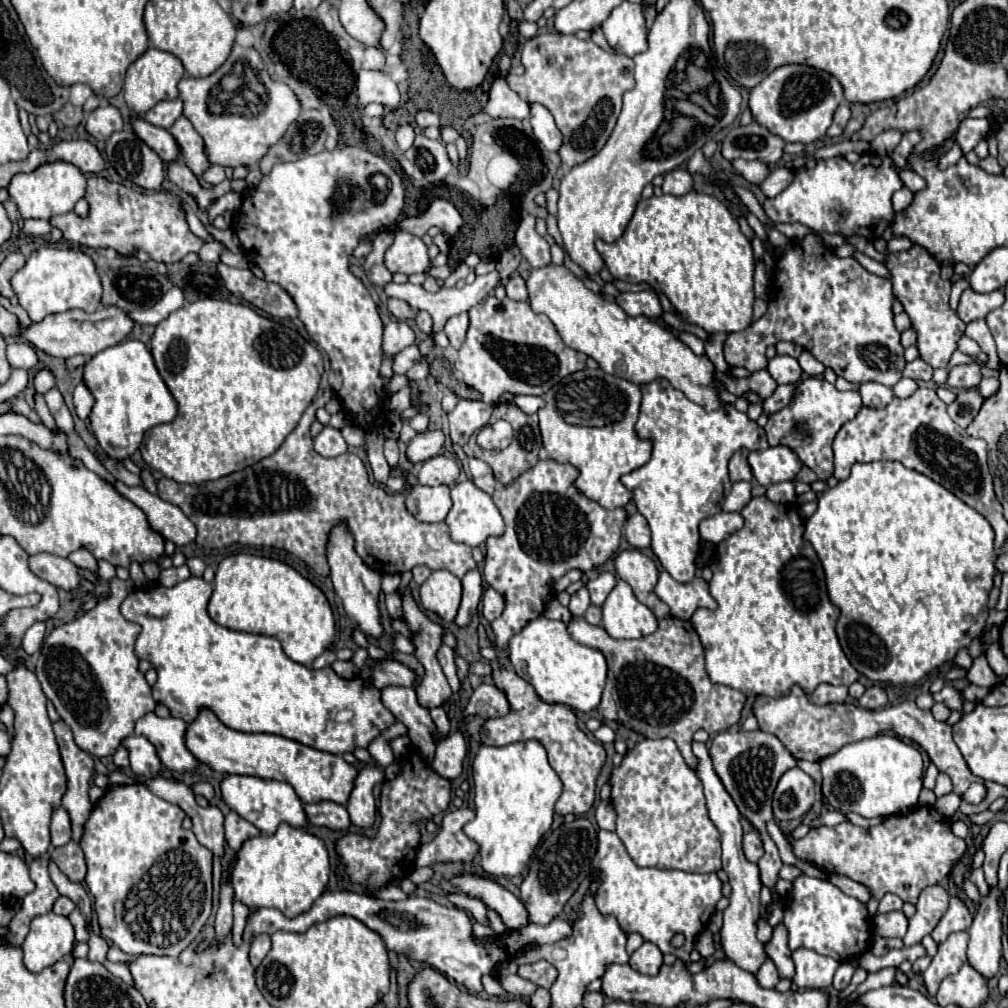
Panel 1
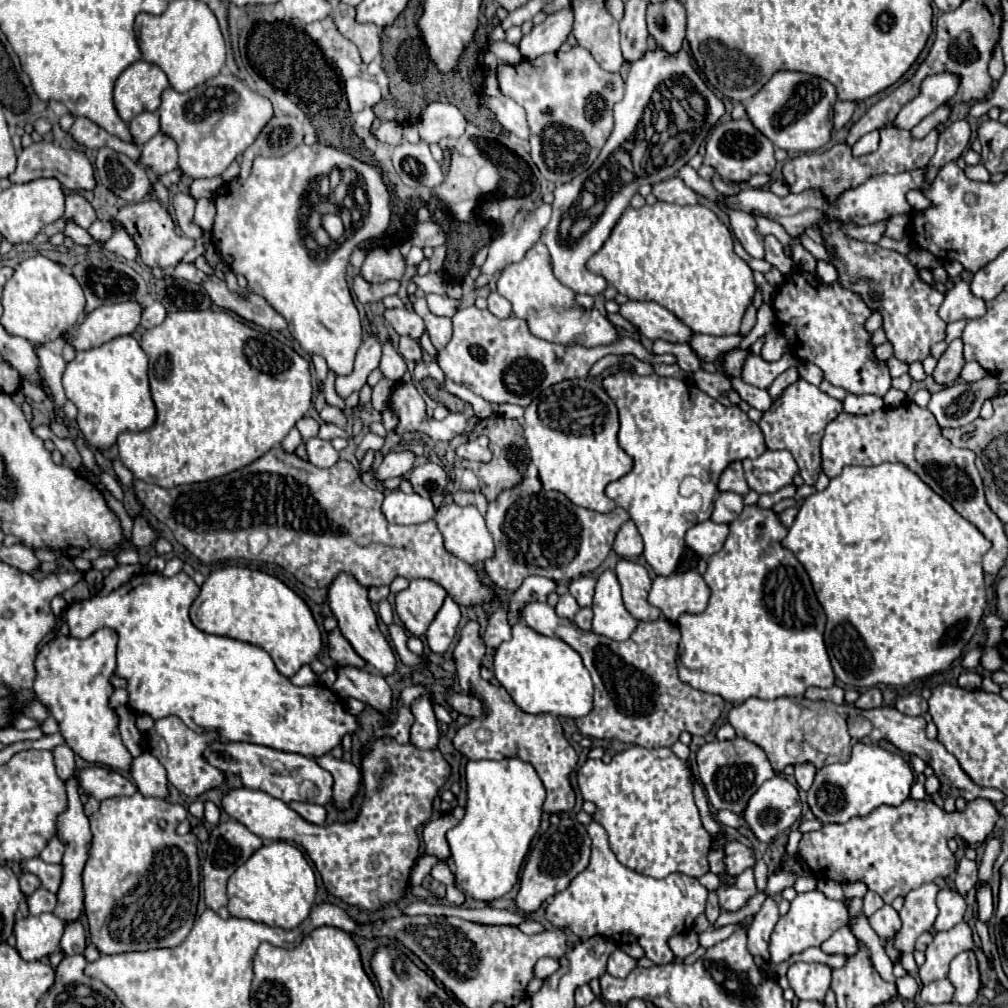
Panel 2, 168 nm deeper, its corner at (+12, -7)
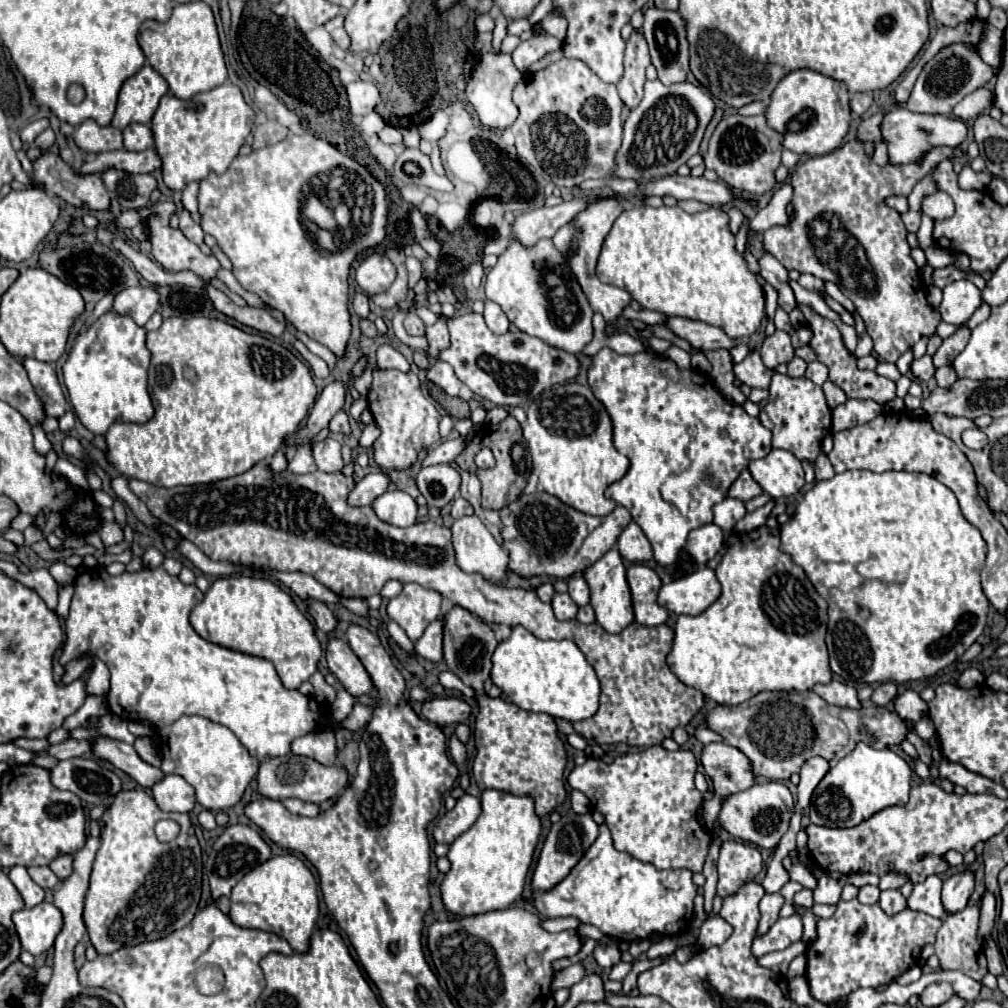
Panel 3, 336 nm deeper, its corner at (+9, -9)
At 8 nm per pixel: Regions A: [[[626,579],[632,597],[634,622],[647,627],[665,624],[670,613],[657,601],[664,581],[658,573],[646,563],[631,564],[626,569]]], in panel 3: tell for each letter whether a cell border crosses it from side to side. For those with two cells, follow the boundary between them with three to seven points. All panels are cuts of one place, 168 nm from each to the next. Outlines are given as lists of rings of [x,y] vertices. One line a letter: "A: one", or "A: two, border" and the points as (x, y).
A: one

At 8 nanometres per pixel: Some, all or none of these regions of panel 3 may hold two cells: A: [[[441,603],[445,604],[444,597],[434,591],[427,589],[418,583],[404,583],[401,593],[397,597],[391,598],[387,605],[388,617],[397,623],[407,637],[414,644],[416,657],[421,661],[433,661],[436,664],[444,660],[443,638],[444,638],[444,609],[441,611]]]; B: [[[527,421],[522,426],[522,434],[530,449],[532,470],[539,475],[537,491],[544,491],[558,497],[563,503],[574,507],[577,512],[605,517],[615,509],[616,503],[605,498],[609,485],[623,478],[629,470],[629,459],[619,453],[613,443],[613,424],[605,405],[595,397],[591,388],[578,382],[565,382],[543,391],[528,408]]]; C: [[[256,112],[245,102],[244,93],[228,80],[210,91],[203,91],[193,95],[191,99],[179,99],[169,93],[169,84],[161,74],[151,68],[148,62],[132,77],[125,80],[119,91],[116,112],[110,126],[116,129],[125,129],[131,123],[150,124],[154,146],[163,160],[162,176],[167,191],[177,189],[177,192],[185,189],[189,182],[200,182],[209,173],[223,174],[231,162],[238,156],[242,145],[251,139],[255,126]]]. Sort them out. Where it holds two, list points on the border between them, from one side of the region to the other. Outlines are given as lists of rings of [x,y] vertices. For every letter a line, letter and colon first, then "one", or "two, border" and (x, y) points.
A: two, border (442, 615), (433, 620), (424, 629), (414, 644)
B: one
C: two, border (168, 93), (158, 101), (157, 107), (149, 121), (150, 123)

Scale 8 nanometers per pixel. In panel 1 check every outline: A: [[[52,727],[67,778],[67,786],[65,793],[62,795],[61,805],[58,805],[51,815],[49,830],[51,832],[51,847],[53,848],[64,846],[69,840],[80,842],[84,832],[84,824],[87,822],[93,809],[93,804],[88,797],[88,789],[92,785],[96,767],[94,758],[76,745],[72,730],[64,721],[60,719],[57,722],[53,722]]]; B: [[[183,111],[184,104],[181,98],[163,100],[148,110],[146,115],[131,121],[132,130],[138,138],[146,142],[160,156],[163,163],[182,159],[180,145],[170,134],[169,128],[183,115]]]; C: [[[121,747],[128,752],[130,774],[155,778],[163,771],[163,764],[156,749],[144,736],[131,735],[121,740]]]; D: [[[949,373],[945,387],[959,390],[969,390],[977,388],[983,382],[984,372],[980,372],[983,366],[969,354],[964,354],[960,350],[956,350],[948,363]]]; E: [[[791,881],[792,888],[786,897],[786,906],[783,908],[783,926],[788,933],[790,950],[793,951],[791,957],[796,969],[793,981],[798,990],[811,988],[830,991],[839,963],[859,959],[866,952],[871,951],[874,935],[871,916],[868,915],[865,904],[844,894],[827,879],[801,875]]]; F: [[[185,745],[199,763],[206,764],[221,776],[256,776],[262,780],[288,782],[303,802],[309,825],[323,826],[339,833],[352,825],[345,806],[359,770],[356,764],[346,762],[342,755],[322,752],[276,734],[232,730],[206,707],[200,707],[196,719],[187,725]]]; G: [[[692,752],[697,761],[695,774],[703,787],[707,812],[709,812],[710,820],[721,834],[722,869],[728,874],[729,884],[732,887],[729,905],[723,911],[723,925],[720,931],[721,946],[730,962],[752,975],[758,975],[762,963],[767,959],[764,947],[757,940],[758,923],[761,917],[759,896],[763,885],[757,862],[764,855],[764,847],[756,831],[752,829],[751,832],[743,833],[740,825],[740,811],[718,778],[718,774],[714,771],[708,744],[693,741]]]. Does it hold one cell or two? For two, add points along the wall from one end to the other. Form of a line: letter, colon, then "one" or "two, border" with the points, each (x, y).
A: two, border (61, 804), (71, 821), (71, 839)
B: two, border (140, 117), (153, 125), (168, 130)
C: one
D: two, border (976, 361), (954, 365), (949, 369)
E: two, border (793, 951), (797, 947), (808, 947), (833, 958), (838, 963)
F: two, border (303, 803), (317, 803), (328, 800), (344, 806)
G: two, border (743, 833), (743, 854), (749, 861), (756, 863)

